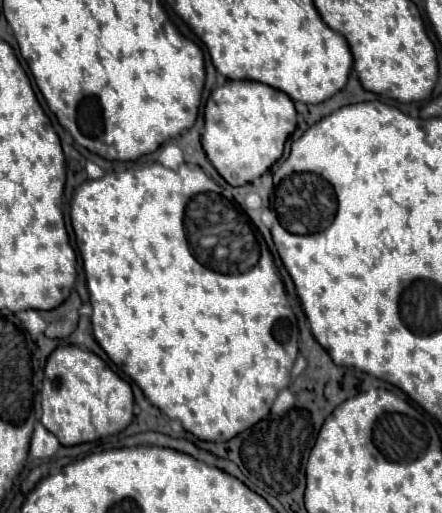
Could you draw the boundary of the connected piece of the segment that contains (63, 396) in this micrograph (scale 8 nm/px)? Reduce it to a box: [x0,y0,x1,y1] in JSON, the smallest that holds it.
[41,345,133,445]

